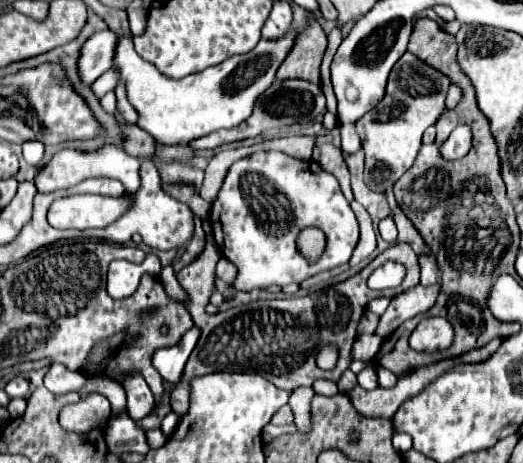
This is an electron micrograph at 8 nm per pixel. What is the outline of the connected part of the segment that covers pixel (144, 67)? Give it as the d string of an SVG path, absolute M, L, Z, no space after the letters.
M289 30L279 40L259 40L255 50L227 58L219 66L205 68L185 78L173 80L157 70L155 64L145 62L133 48L129 38L119 38L115 52L115 66L121 70L121 80L127 84L129 102L139 112L137 126L149 132L155 140L167 145L184 145L219 129L238 126L251 114L259 94L271 86L275 72L295 46L301 30Z

